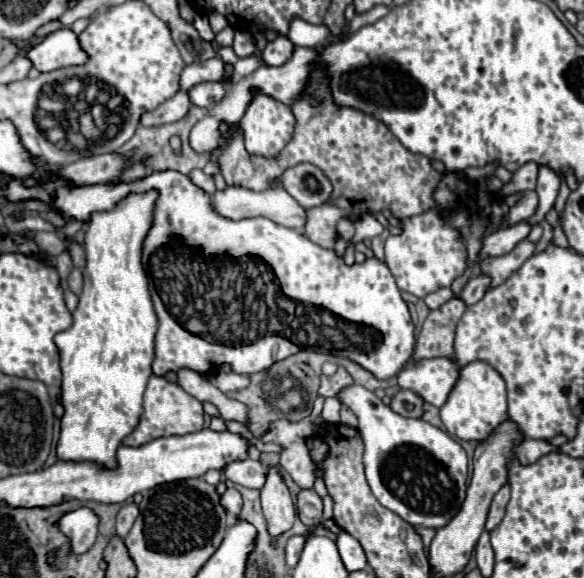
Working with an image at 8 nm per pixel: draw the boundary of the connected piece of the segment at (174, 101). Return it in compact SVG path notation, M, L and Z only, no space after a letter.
M178 91L174 97L170 97L168 101L164 101L158 109L144 113L142 115L142 123L146 127L154 127L154 125L164 125L164 123L176 123L182 117L186 117L186 113L190 111L192 101L188 97L188 93Z

